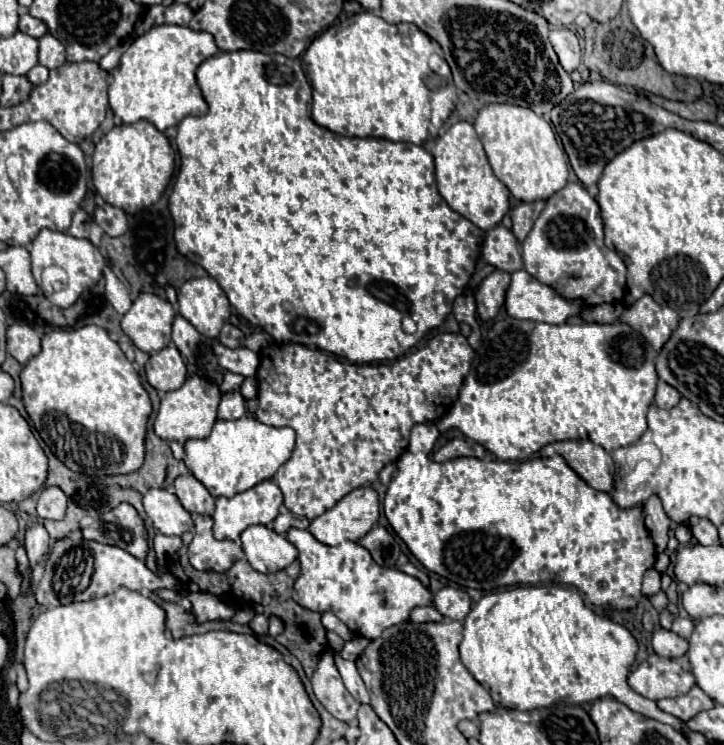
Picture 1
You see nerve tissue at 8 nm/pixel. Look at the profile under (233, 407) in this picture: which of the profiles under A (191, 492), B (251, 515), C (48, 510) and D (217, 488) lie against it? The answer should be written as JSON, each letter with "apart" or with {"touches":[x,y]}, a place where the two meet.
{"A":"apart","B":"apart","C":"apart","D":{"touches":[232,419]}}

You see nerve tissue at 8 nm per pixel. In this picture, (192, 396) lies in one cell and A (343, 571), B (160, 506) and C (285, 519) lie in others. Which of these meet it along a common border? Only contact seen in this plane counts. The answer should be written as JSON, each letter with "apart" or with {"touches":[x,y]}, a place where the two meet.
{"A":"apart","B":"apart","C":"apart"}

